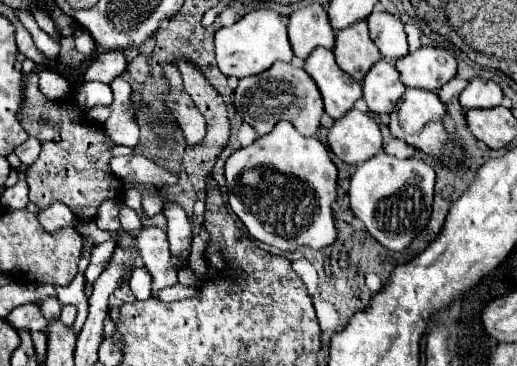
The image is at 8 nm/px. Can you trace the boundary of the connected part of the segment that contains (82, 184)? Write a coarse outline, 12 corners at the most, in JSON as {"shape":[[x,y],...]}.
{"shape":[[25,79],[21,125],[41,141],[29,199],[95,219],[123,199],[115,143],[77,101]]}

